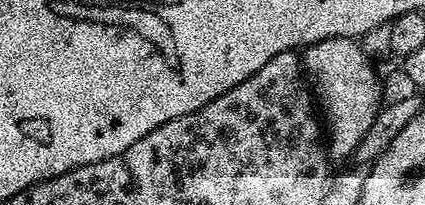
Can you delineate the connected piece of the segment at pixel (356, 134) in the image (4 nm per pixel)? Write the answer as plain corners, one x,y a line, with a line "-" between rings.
350,37
322,39
303,50
302,68
326,126
326,152
333,162
344,161
355,154
362,135
370,131
370,123
374,123
378,115
382,81
378,73
376,77
372,65
375,65
373,58
364,54
359,40

